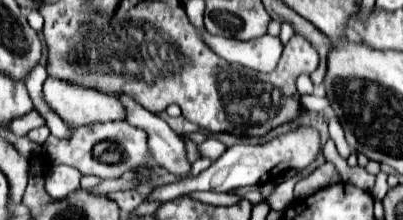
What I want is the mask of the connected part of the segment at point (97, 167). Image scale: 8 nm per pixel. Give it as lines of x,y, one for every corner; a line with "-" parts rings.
125,120
97,122
77,128
71,140
49,136
43,144
43,150
47,152
51,164
67,164
77,168
81,174
93,174
99,178
119,178
121,174
147,164
147,134
135,126
129,126

